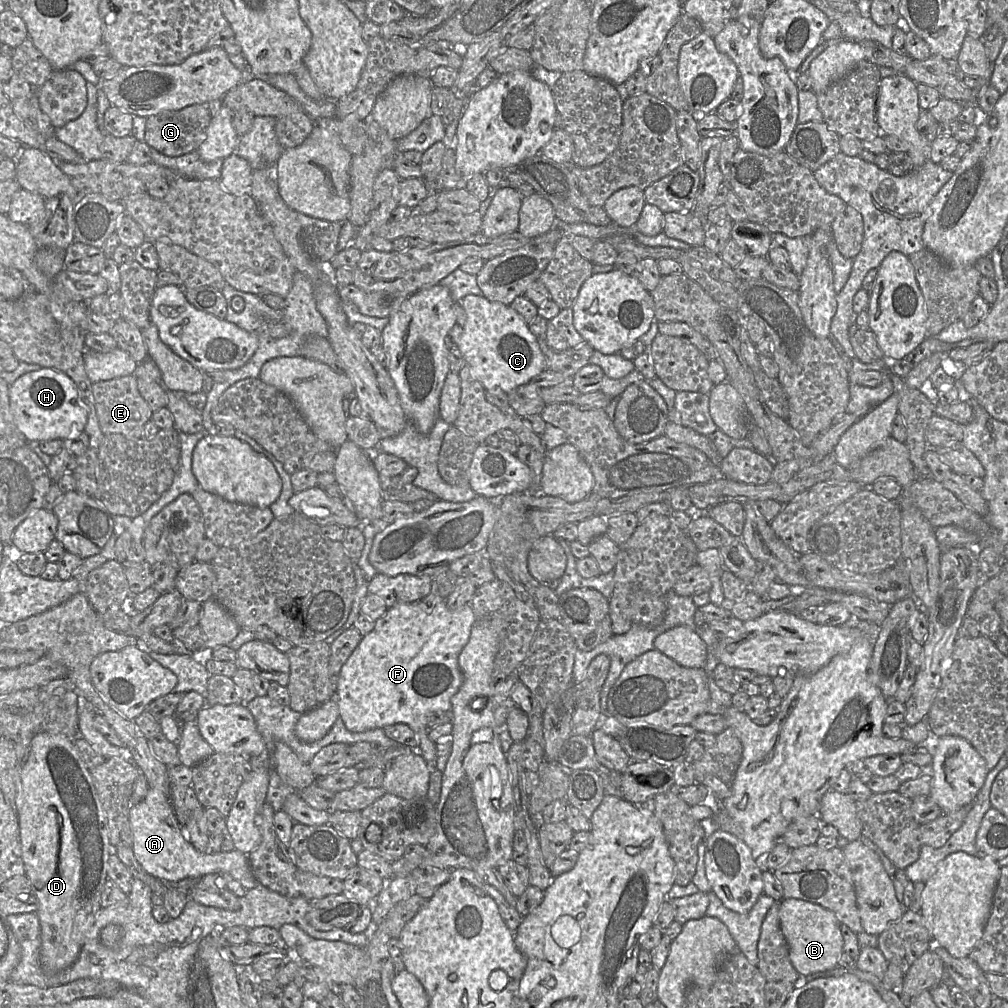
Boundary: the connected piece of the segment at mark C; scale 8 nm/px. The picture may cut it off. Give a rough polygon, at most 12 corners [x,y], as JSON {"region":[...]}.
{"region":[[473,294],[458,349],[486,391],[508,394],[545,369],[509,305]]}

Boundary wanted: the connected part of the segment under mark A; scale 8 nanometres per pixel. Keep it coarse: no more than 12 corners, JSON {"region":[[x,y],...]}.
{"region":[[149,788],[130,806],[132,850],[177,883],[227,873],[258,884],[248,855],[197,850],[171,797]]}

